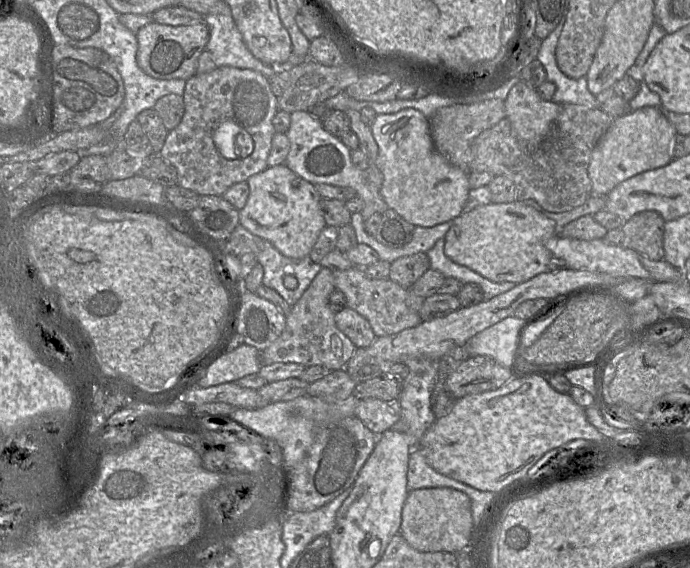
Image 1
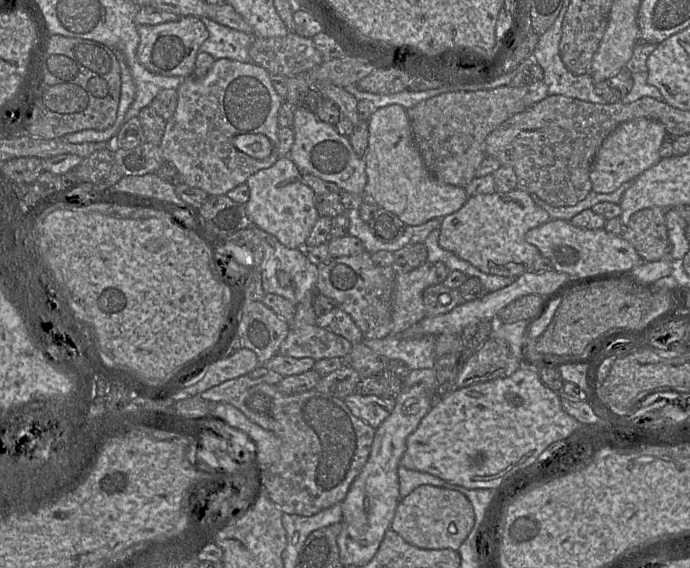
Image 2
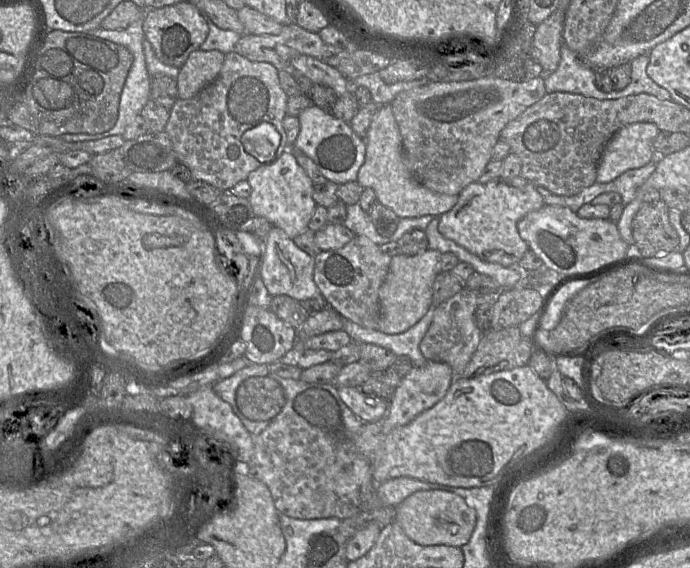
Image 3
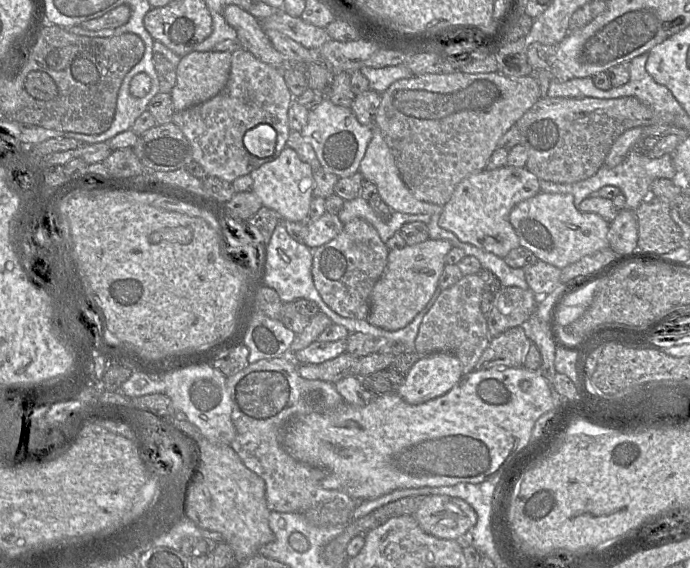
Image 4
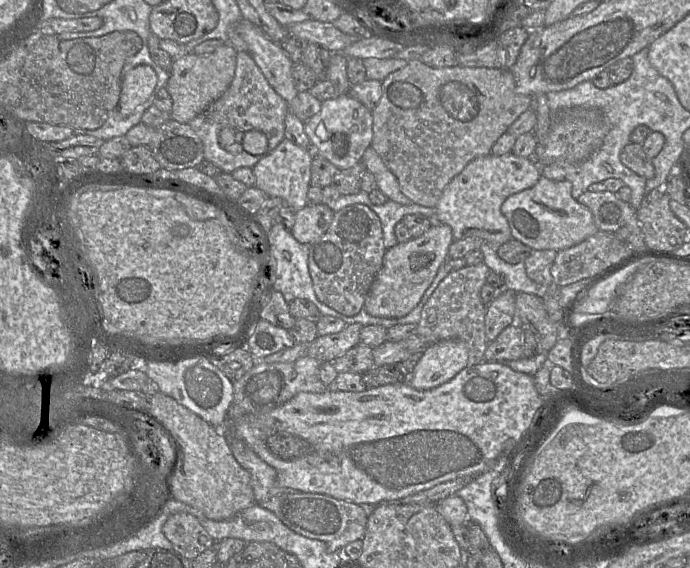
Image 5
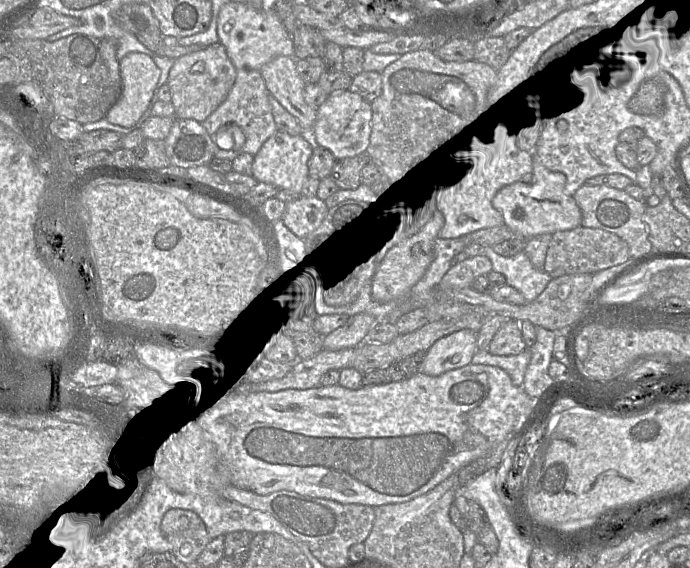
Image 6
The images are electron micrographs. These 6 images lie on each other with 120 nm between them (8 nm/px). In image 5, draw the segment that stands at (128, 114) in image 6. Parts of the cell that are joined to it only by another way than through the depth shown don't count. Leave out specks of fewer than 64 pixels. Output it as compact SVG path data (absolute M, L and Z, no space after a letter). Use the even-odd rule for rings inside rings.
M137 65L122 79L119 111L129 116L135 108L143 104L152 94L158 82L154 69L149 65Z

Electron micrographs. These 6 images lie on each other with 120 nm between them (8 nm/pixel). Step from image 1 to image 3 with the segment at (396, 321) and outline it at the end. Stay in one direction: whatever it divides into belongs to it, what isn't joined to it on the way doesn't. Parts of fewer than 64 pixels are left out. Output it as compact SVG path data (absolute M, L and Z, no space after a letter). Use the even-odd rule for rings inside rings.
M356 235L344 247L321 251L314 258L314 282L328 306L342 318L377 330L380 318L379 289L388 273L391 258L368 237Z

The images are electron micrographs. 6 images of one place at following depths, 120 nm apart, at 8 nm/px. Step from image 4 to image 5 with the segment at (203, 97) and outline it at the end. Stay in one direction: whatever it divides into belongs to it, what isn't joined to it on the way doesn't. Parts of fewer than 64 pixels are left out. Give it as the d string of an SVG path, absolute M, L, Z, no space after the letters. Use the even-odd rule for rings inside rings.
M224 43L210 54L182 53L175 58L166 85L172 97L171 119L189 123L207 109L230 86L235 76L236 64L237 51L229 43Z

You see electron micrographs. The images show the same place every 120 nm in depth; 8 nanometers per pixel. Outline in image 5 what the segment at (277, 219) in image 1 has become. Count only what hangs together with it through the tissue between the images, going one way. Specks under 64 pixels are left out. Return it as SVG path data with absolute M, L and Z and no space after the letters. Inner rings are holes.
M284 138L271 152L264 155L252 168L255 175L255 186L270 197L285 199L293 211L298 211L307 205L307 192L311 186L311 164L313 149L304 149Z

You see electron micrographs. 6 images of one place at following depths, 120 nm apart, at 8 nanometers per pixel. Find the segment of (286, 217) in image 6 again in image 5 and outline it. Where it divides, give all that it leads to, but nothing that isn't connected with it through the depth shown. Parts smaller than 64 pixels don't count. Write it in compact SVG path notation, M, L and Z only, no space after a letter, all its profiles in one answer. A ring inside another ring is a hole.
M306 205L295 212L295 223L290 230L293 237L303 244L310 245L329 229L334 211L327 205Z

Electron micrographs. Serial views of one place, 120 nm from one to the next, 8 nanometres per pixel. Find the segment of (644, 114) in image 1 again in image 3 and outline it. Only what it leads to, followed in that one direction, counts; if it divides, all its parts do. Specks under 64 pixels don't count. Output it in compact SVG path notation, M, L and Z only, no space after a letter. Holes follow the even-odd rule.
M642 122L619 129L603 150L596 182L611 182L627 170L648 164L654 159L653 142L659 132L654 123Z

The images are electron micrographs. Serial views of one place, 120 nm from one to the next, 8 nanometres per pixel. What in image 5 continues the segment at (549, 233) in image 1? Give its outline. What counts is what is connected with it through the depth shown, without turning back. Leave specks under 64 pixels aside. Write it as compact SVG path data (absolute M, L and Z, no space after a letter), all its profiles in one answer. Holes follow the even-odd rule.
M512 152L478 157L445 187L435 213L441 223L451 227L454 240L476 237L499 247L512 239L509 223L501 211L502 204L509 196L533 187L540 177L540 166L533 158L518 157Z

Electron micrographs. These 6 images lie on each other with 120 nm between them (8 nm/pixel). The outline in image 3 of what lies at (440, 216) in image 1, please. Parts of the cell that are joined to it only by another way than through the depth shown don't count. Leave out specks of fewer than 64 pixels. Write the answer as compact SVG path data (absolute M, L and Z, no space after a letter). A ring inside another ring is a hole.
M380 105L366 135L365 161L357 181L363 188L372 188L378 201L390 208L400 219L425 215L440 216L450 211L458 195L439 194L418 184L413 178L403 155L402 138L390 105Z

